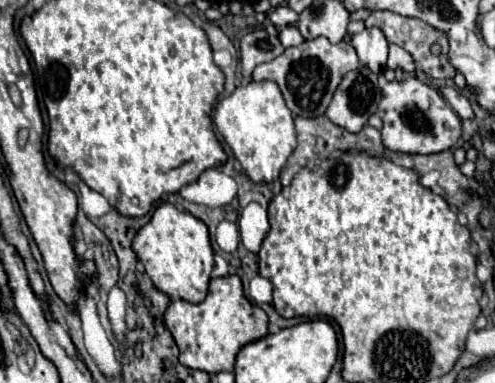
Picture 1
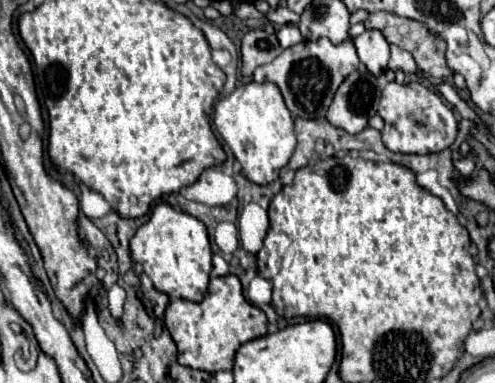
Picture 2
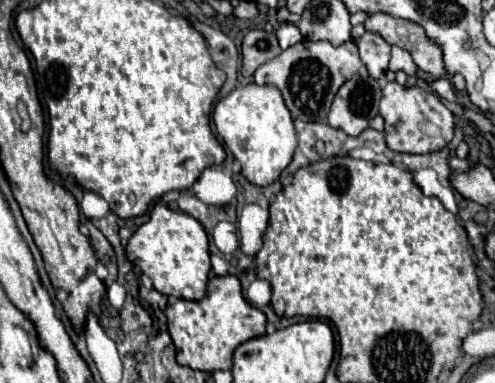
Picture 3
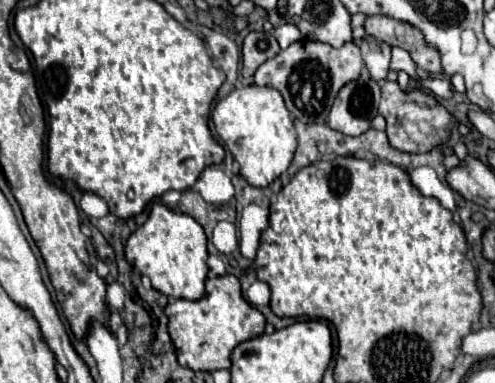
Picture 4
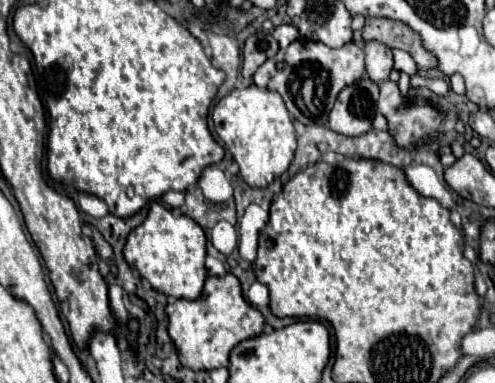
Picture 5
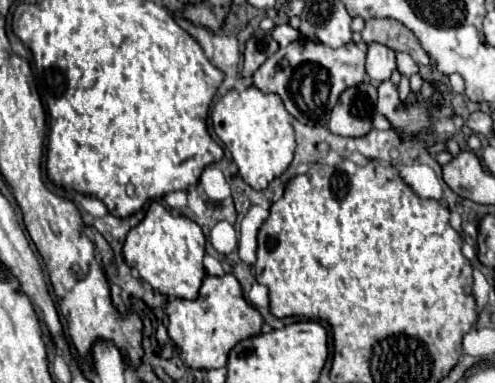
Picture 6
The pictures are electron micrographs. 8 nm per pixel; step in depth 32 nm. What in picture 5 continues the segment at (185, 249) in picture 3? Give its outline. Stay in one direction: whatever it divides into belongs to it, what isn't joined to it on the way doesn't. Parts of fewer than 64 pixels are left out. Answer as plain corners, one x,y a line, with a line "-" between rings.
152,202
144,224
130,232
124,246
124,258
142,278
148,278
154,290
174,298
200,298
206,280
206,236
190,216
172,212
160,202

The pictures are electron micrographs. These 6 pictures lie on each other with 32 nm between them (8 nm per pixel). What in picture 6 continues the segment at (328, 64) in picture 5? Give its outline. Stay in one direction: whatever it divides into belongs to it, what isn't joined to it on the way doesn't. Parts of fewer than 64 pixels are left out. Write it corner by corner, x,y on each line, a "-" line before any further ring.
300,38
286,48
280,48
272,58
268,58
254,74
254,86
262,92
274,92
282,98
286,110
306,126
326,126
328,116
338,100
338,96
366,76
364,70
366,54
354,42
342,48
330,48
322,42
312,42

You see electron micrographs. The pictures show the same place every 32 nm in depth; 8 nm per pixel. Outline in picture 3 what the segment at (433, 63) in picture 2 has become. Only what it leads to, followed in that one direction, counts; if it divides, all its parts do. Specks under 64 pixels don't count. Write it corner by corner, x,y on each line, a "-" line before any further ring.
376,12
368,16
364,26
368,32
380,34
388,44
396,44
408,50
422,72
434,78
442,78
448,74
442,60
442,48
436,42
428,40
420,24
412,24
410,20
400,20
384,12

